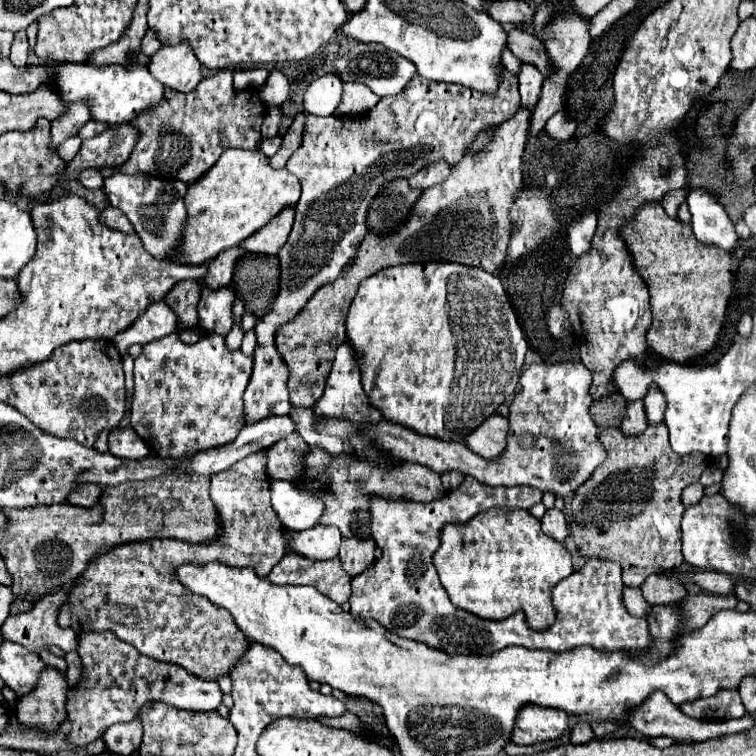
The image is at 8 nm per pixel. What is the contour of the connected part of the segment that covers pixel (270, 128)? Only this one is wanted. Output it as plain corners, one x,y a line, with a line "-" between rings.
269,107
265,113
265,119
263,119
263,125
261,125
261,135
263,137
275,137
279,123
281,123
279,107

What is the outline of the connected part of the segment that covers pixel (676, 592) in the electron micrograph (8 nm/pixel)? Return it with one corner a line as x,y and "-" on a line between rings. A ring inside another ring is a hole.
649,575
641,585
643,597
651,605
673,605
685,599
687,589
675,579
661,579
659,575

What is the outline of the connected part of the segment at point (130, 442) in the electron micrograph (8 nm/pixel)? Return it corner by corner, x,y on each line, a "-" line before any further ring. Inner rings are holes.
115,427
109,433
109,453
123,459
143,459
149,455
149,447
131,427

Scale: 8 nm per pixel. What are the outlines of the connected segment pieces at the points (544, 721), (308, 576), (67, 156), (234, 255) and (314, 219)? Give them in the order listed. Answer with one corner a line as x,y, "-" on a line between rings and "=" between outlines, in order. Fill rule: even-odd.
527,705
519,711
511,741
517,745
537,745
559,739
567,729
569,719
565,711
=
285,553
267,579
275,585
313,585
339,605
351,595
351,577
343,571
339,557
313,561
297,553
=
75,135
75,137
69,137
65,143
61,143
61,147
57,149
57,155
59,155
65,163
69,163
69,161
77,155
79,147
81,147
81,139
79,139
77,135
=
235,247
229,251
223,251
221,255
217,255
211,263
209,263
209,275
205,277
207,287
219,289
231,283
233,279
233,271
235,271
235,263
245,255
245,249
=
503,71
501,85
495,93
479,93
461,85
445,85
445,83
433,83
417,75
403,93
395,97
383,97
367,115
363,117
317,117
307,115
305,123
305,137
297,153
287,163
287,169
299,177
303,185
301,199
295,207
295,223
293,231
285,243
285,247
279,251
281,261
281,289
273,303
273,309
261,317
261,323
255,327
257,335
257,349
253,355
253,375
245,391
245,423
257,423
261,419
267,419
269,415
287,415
291,411
289,393
287,393
287,377
289,371
285,363
281,361
281,355
275,347
275,331
291,321
307,303
307,299
329,281
335,281
337,275
343,271
343,267
357,255
357,249
361,245
361,239
367,233
367,207
371,199
379,193
379,189
389,183
395,177
411,177
421,167
425,167
431,161
447,159
449,163
457,163
465,147
475,139
475,135
487,127
497,127
511,119
521,103
519,103
519,83
517,77
511,71

